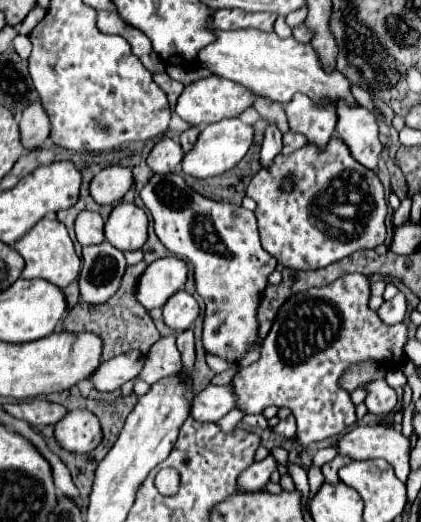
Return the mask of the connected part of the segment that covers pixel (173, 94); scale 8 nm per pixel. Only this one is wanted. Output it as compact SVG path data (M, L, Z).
M154 74L154 82L166 92L166 96L168 96L168 100L170 100L170 110L174 112L174 108L176 108L176 100L178 100L180 92L184 90L184 84L172 80L168 74Z

